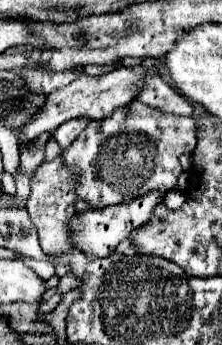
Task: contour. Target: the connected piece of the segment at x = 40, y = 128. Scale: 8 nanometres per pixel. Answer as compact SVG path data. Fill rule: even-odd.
M132 66L132 68L118 68L112 70L104 76L80 76L78 80L70 82L66 88L60 88L52 94L48 94L44 108L28 122L28 126L24 126L24 136L30 138L38 138L42 132L52 134L60 124L72 120L72 118L104 118L108 114L112 114L114 108L118 106L126 106L136 98L136 86L140 86L140 82L144 82L144 68L140 66Z

